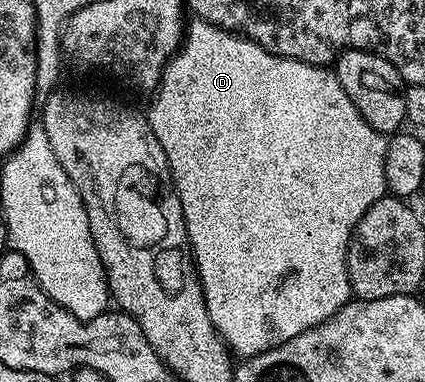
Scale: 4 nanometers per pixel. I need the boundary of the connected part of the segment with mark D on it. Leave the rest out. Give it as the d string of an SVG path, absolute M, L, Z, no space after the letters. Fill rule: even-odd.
M194 19L187 24L182 45L166 64L153 97L154 102L148 108L150 126L156 139L160 139L160 147L164 147L174 187L182 204L190 251L194 254L198 277L202 280L208 315L218 328L220 336L226 340L231 354L235 358L245 359L264 351L272 351L272 347L280 347L288 343L288 339L336 315L336 311L340 311L340 307L344 307L352 297L346 266L351 234L365 212L388 193L384 175L387 134L373 129L364 115L356 111L356 103L352 103L344 87L340 87L337 72L325 65L309 65L291 57L277 57L275 53L269 53L247 37L230 33L207 21Z

